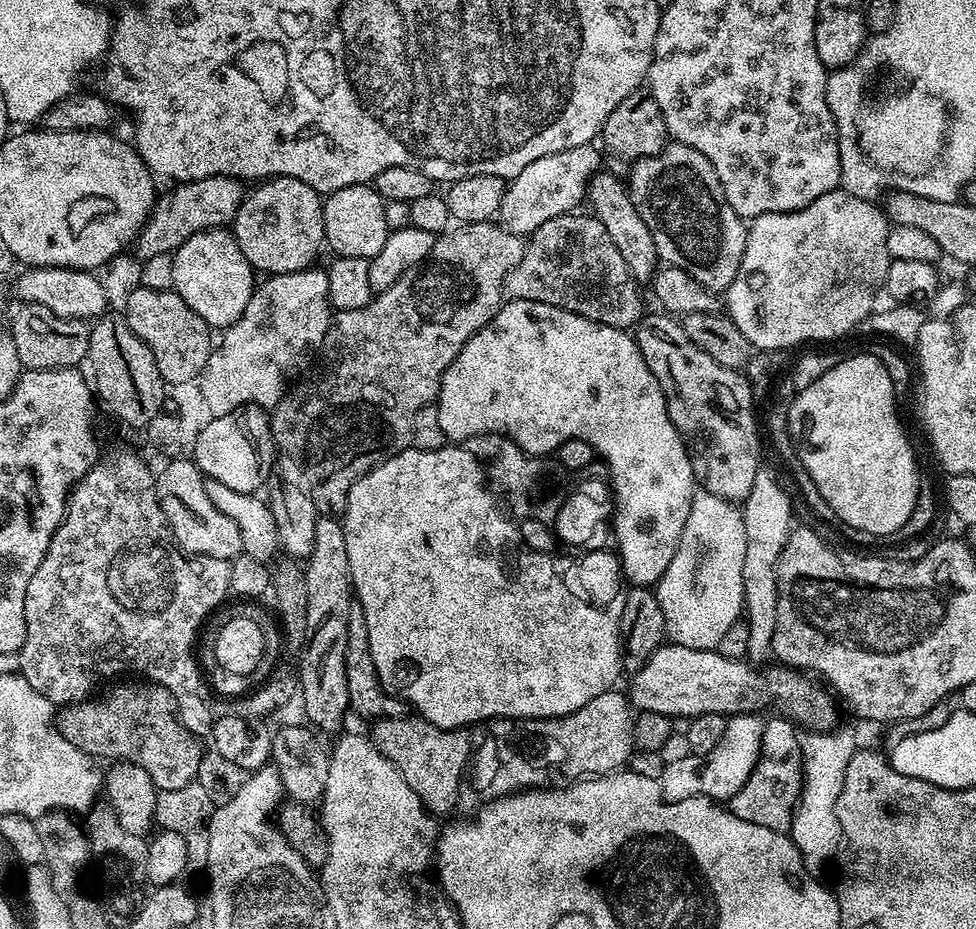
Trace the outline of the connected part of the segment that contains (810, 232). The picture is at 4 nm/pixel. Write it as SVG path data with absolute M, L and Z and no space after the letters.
M843 190L827 192L822 194L822 198L810 202L804 208L797 210L797 212L762 214L755 217L748 224L746 250L742 254L742 260L738 266L734 282L728 287L726 293L726 314L734 322L734 326L738 326L738 330L742 330L742 334L746 334L746 338L752 343L753 349L767 350L769 348L779 348L781 350L789 350L788 348L794 347L795 344L804 344L807 340L832 340L835 336L846 335L851 328L858 327L868 315L868 319L873 315L874 309L877 307L877 305L875 306L876 291L881 291L884 288L886 270L892 261L886 246L890 221L877 205L875 208L870 201L864 199L863 195L855 196Z

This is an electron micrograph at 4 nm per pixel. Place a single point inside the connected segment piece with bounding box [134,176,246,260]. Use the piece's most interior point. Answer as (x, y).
(193, 206)

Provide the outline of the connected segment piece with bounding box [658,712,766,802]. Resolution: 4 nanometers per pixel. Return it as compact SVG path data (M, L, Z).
M742 712L728 716L726 734L718 741L718 746L705 756L687 756L678 762L665 764L659 778L660 794L665 800L685 800L695 796L704 796L717 802L731 801L742 786L746 786L746 778L754 774L754 766L760 757L762 734L765 717L755 712Z

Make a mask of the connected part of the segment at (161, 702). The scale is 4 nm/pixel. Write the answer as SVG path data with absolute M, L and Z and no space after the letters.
M151 682L136 683L140 684L124 684L105 696L63 705L54 716L56 729L87 756L107 762L129 760L142 766L160 792L182 790L182 786L195 781L205 745L180 728L176 699L170 690Z

